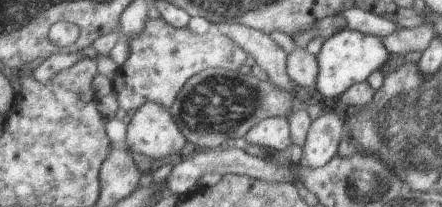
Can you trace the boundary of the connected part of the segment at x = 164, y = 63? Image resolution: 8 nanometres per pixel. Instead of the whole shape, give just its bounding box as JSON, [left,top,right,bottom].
[113,17,247,114]

